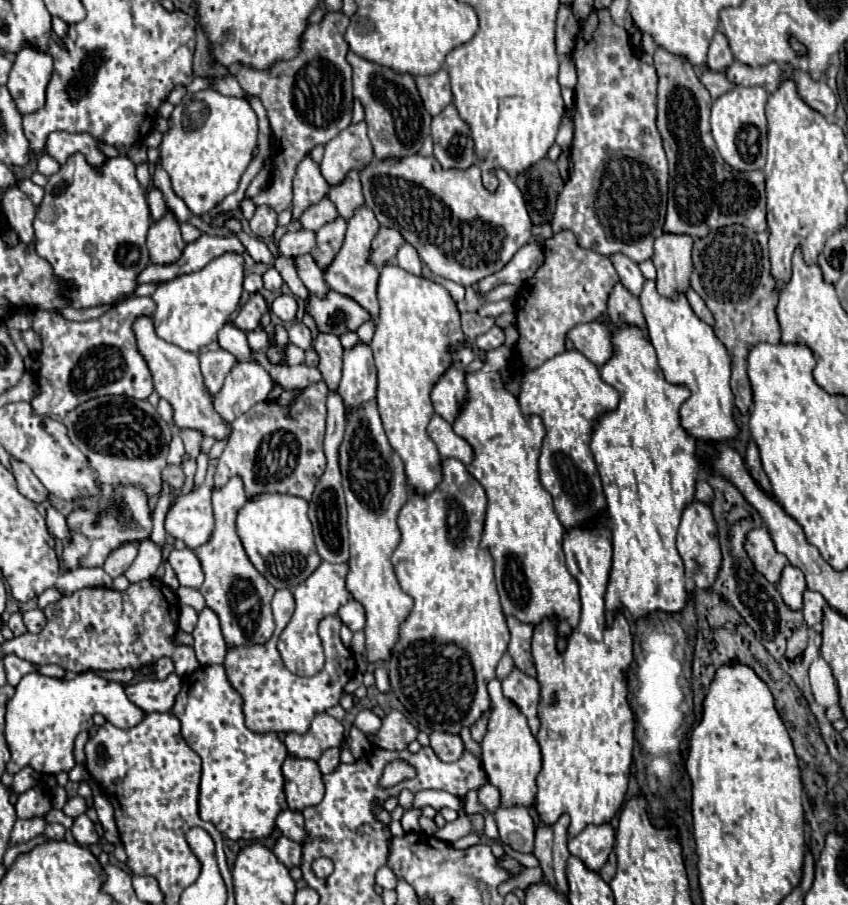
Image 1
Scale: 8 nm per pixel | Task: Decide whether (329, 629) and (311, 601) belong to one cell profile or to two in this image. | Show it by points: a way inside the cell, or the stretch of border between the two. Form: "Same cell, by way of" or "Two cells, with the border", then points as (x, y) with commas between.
Two cells, with the border (301, 676), (313, 676), (324, 667), (325, 653), (323, 653), (323, 646), (317, 629), (319, 628), (319, 623), (326, 616), (337, 615)

